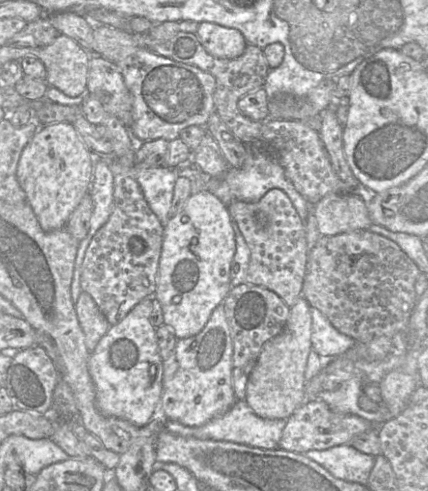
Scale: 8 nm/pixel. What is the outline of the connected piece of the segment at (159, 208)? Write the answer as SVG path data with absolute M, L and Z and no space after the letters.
M167 166L135 168L135 179L140 185L144 197L163 224L166 224L169 219L177 178L176 169Z

